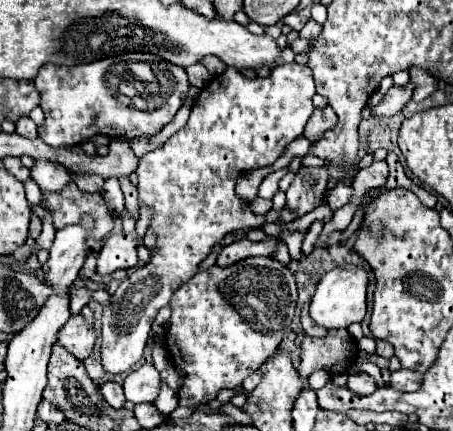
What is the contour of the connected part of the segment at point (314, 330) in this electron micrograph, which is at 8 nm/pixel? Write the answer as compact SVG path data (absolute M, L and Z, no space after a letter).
M306 302L304 308L302 308L302 328L304 328L304 332L310 334L310 336L326 336L326 328L324 328L324 326L318 326L318 324L310 318L308 304L310 304L310 302Z

